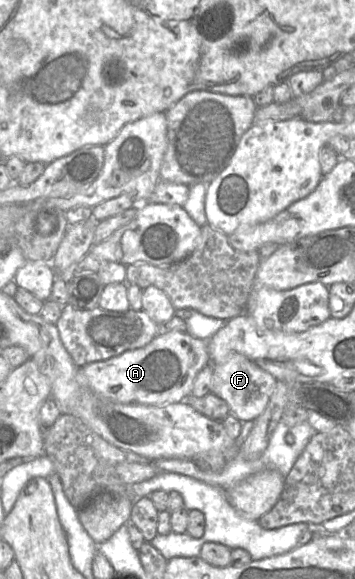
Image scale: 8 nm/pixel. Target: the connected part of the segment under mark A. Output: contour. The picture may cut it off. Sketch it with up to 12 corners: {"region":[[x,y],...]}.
{"region":[[160,332],[142,348],[79,367],[98,397],[184,401],[210,363],[207,341]]}

